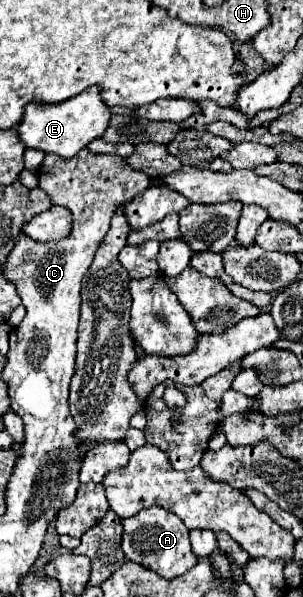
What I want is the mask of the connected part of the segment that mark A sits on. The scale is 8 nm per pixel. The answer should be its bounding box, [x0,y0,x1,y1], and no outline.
[122,507,198,579]

